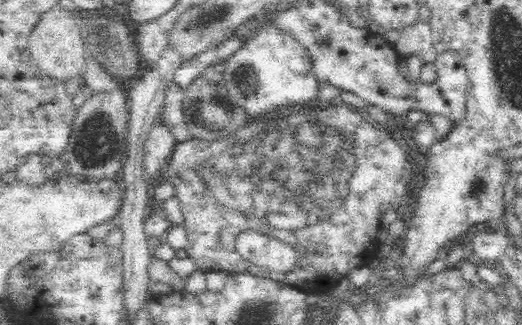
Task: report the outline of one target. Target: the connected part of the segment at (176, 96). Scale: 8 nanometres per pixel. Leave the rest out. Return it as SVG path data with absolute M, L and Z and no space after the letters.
M174 83L170 84L160 109L159 119L163 120L166 126L174 132L177 142L184 142L191 138L191 134L185 125L184 96L185 90L179 89Z

